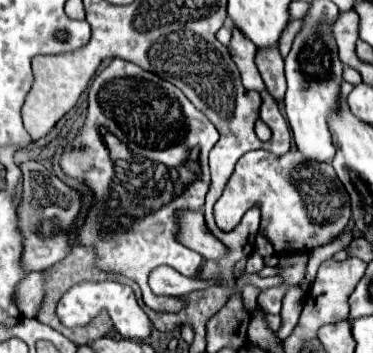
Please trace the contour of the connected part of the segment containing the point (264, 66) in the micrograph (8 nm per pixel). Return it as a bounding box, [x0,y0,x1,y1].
[256,49,286,103]

